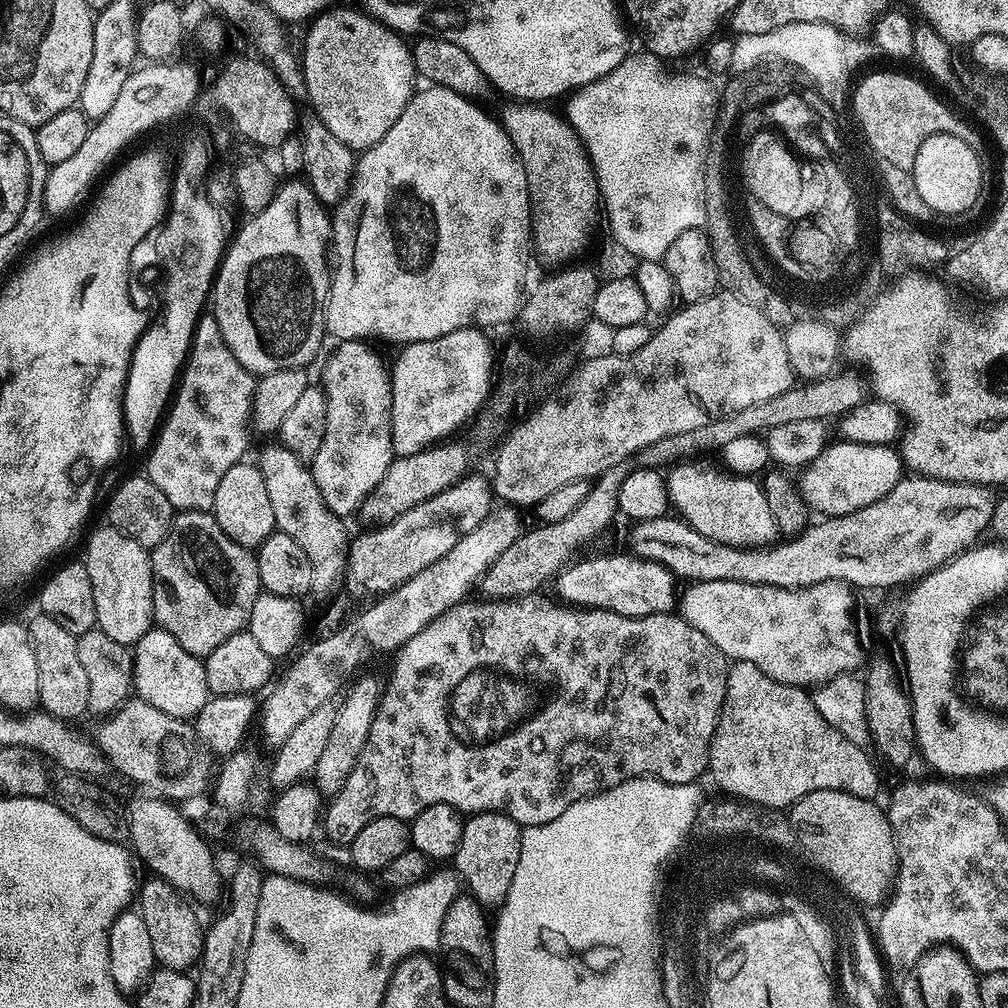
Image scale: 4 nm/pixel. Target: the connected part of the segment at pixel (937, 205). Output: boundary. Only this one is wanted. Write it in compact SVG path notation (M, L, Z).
M934 134L922 142L911 174L926 206L933 212L959 217L960 212L970 211L979 202L980 191L984 188L984 171L985 165L978 162L978 154L974 154L962 138L954 138L954 134Z

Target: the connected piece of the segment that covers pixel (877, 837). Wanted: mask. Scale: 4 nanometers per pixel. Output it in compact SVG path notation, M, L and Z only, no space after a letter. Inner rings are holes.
M814 790L791 805L795 813L795 823L799 828L808 828L808 832L820 832L816 836L816 844L820 844L820 860L832 868L832 876L855 893L862 900L871 900L874 906L880 906L887 901L896 883L896 839L888 821L888 813L879 808L876 800L858 798L842 790Z

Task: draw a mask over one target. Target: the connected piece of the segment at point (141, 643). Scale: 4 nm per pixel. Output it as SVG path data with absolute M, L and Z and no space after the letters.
M155 626L149 628L148 633L135 644L132 662L135 695L155 709L188 722L206 706L210 693L203 659L190 654L190 650L182 650L166 630Z

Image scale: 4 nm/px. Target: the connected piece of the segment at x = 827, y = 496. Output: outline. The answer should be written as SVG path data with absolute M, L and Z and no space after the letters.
M847 442L829 443L814 462L810 462L798 476L798 491L808 503L813 513L821 512L821 517L849 516L860 508L870 506L870 502L878 502L902 479L902 461L895 447L886 444L850 444Z

